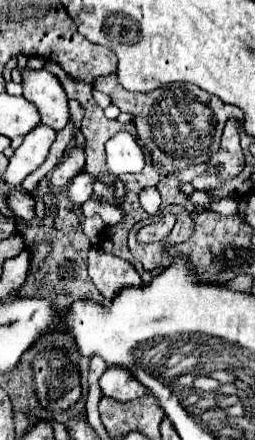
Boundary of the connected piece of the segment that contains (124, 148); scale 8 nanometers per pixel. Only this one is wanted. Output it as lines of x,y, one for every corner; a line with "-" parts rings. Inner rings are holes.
121,131
107,141
107,169
113,175
139,173
145,167
145,157
135,137

